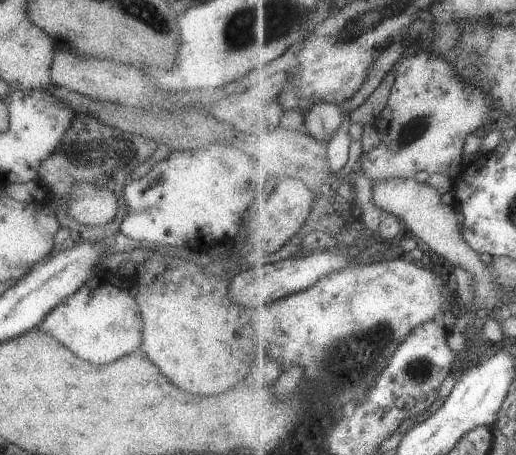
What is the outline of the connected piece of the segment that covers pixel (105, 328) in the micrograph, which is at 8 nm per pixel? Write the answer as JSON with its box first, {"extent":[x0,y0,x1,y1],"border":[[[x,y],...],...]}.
{"extent":[39,277,143,363],"border":[[[91,277],[82,287],[60,302],[39,325],[41,330],[55,337],[80,359],[112,363],[122,355],[130,355],[142,345],[143,319],[136,298],[130,289],[122,289],[106,281],[106,277]]]}

